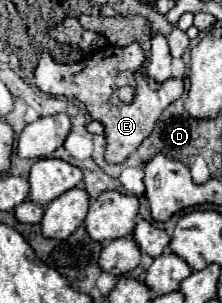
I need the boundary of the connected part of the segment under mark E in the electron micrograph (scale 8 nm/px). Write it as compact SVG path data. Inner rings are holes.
M132 43L126 47L114 47L108 45L108 51L96 51L96 55L90 55L74 65L62 65L58 61L52 59L52 55L48 55L46 51L40 55L38 67L34 71L36 77L36 87L48 95L54 97L70 97L70 99L78 99L86 105L88 113L92 119L100 121L104 125L104 135L108 141L106 147L106 163L124 163L128 159L128 155L152 133L156 119L160 117L160 113L176 99L180 99L182 91L184 91L184 83L182 79L168 79L164 81L156 91L154 89L136 89L134 91L134 99L128 105L112 105L110 97L112 97L112 87L110 81L114 79L114 75L118 71L130 69L130 71L140 71L142 69L142 61L144 61L144 53L142 49Z

